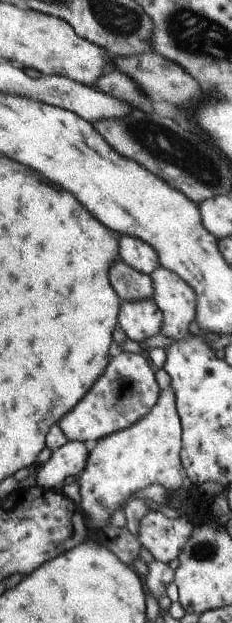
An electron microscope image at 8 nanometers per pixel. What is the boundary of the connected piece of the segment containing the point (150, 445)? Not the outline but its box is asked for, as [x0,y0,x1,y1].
[78,388,187,538]

